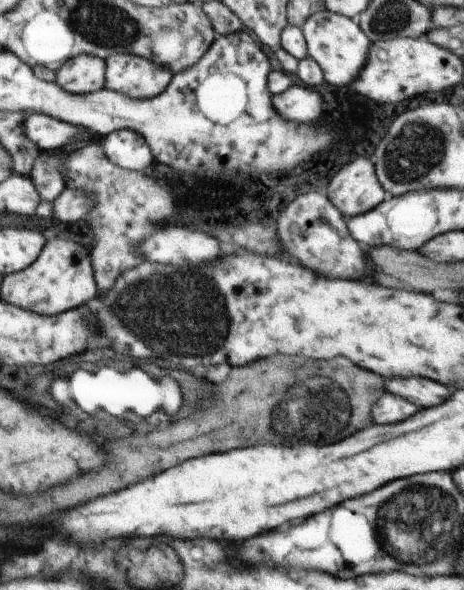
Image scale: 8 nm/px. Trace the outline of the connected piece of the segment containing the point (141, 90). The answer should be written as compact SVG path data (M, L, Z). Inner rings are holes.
M134 54L113 55L104 59L104 64L107 64L107 71L103 88L134 100L159 96L167 91L174 78L170 67L156 66L154 62Z

